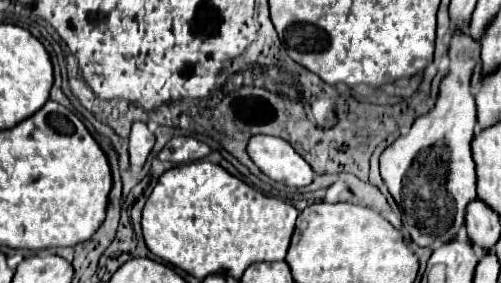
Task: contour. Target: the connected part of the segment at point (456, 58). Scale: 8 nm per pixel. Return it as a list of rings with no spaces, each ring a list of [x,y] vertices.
[[[456,33],[450,41],[450,73],[444,77],[440,85],[440,95],[436,101],[436,107],[418,117],[410,129],[408,135],[398,137],[390,147],[384,149],[380,155],[380,175],[394,197],[396,205],[400,207],[404,219],[402,225],[410,239],[420,247],[436,249],[444,245],[446,241],[454,241],[460,235],[460,229],[464,227],[464,215],[468,203],[476,197],[476,165],[472,159],[472,137],[476,127],[476,105],[474,97],[470,93],[470,73],[474,65],[480,61],[480,45],[472,41],[468,33]]]

